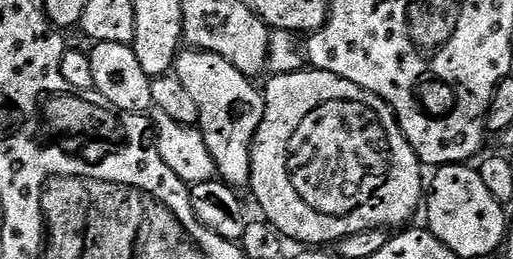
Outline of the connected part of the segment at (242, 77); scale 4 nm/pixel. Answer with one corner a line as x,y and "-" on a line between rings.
181,49
176,56
174,73
178,80
182,80
182,84
186,84
186,89
194,95
194,100
198,100
198,129
204,135
206,148
216,165
217,175
233,188
247,187
252,180
252,142
256,138
264,115
264,96
261,87
256,87
252,83
255,81
249,75
238,72
238,68
234,68
234,64
230,64
222,56
207,54
205,50

